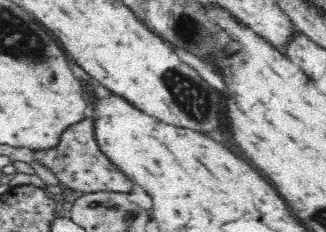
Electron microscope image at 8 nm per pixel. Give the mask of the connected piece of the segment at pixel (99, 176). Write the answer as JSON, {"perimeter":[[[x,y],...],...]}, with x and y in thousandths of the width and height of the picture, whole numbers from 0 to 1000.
{"perimeter":[[[270,509],[202,552],[184,578],[172,629],[101,651],[110,698],[135,707],[153,741],[166,741],[166,759],[178,767],[184,793],[209,815],[239,823],[248,836],[307,823],[393,832],[405,819],[405,784],[380,750],[368,750],[368,733],[356,733],[356,716],[344,716],[331,677],[313,664],[294,603],[288,603],[282,517],[270,517]]]}

